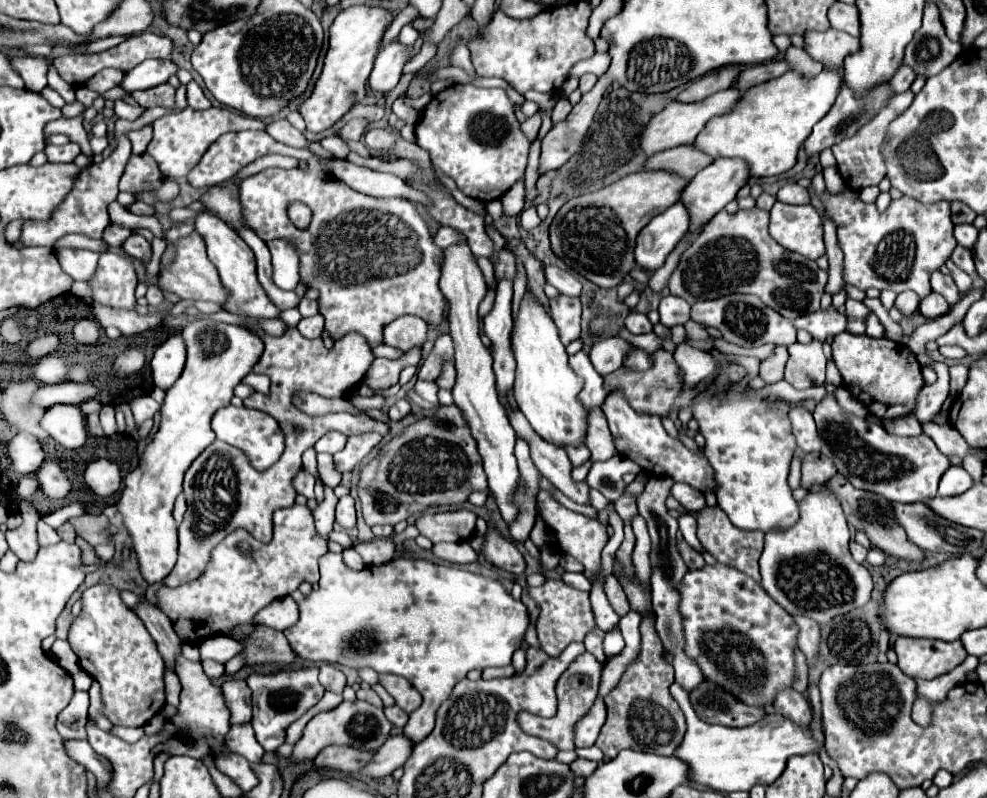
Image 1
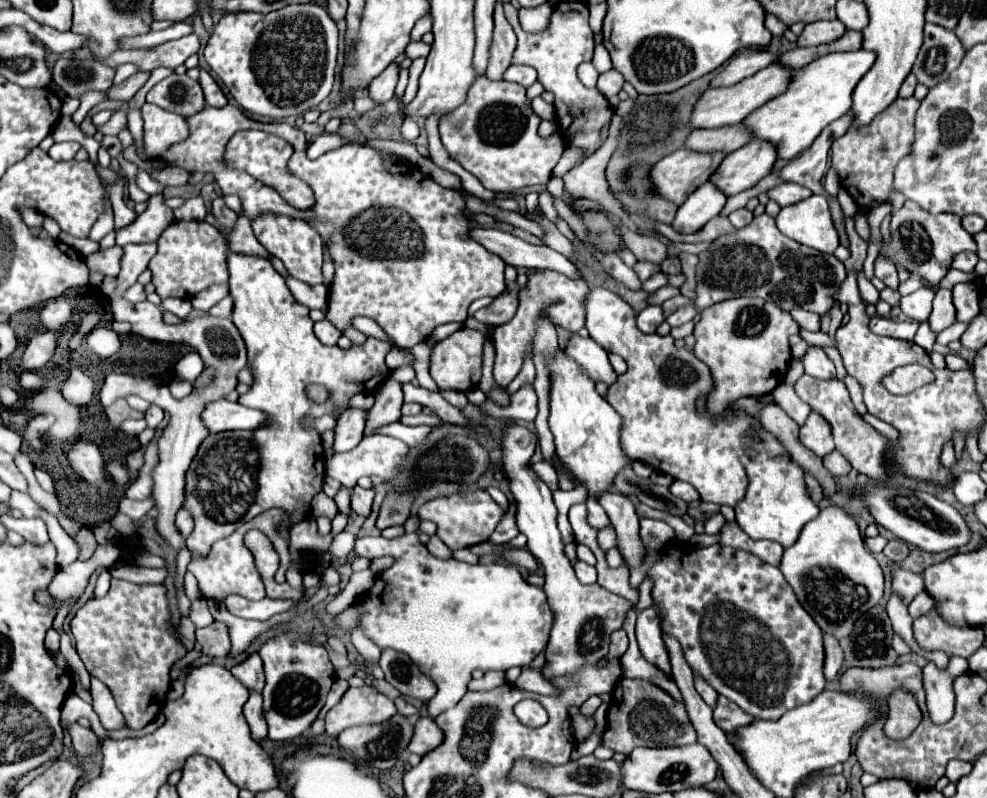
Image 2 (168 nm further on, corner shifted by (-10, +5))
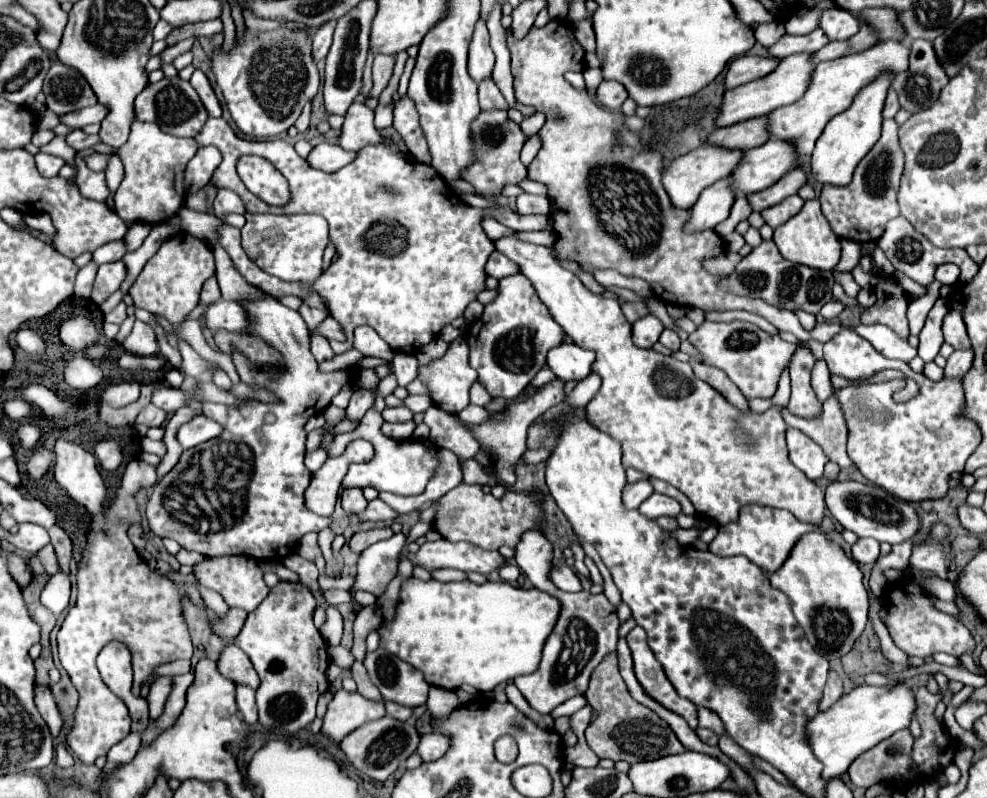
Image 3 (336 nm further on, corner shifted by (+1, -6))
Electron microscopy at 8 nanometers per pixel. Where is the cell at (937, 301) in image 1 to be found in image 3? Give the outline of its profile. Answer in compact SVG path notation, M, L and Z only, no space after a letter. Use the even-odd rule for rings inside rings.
M938 298L934 308L930 310L928 318L926 318L926 324L920 332L920 346L918 346L918 356L924 360L924 362L932 362L944 342L942 338L942 318L946 316L946 300Z

